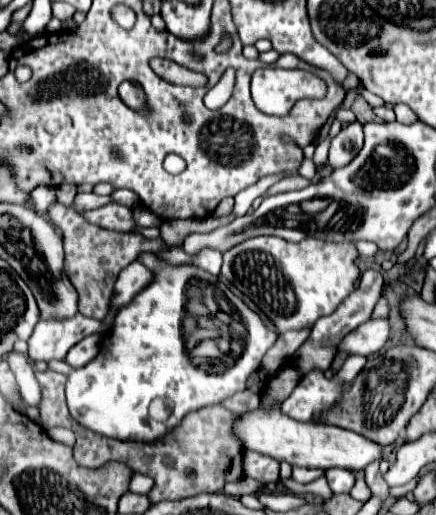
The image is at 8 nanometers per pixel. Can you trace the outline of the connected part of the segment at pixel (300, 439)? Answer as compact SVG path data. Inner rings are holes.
M256 408L252 412L240 414L232 426L232 434L242 442L244 450L254 450L278 462L288 462L290 466L322 468L322 470L328 470L328 468L364 470L372 460L382 458L382 448L356 432L348 432L338 426L298 422L284 416L278 408L276 410Z

